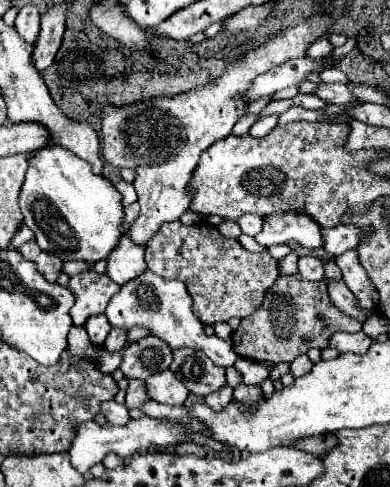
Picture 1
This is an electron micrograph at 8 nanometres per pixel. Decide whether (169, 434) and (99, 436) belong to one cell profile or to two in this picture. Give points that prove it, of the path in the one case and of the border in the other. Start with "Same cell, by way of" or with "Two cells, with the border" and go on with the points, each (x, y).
Same cell, by way of (134, 433)

